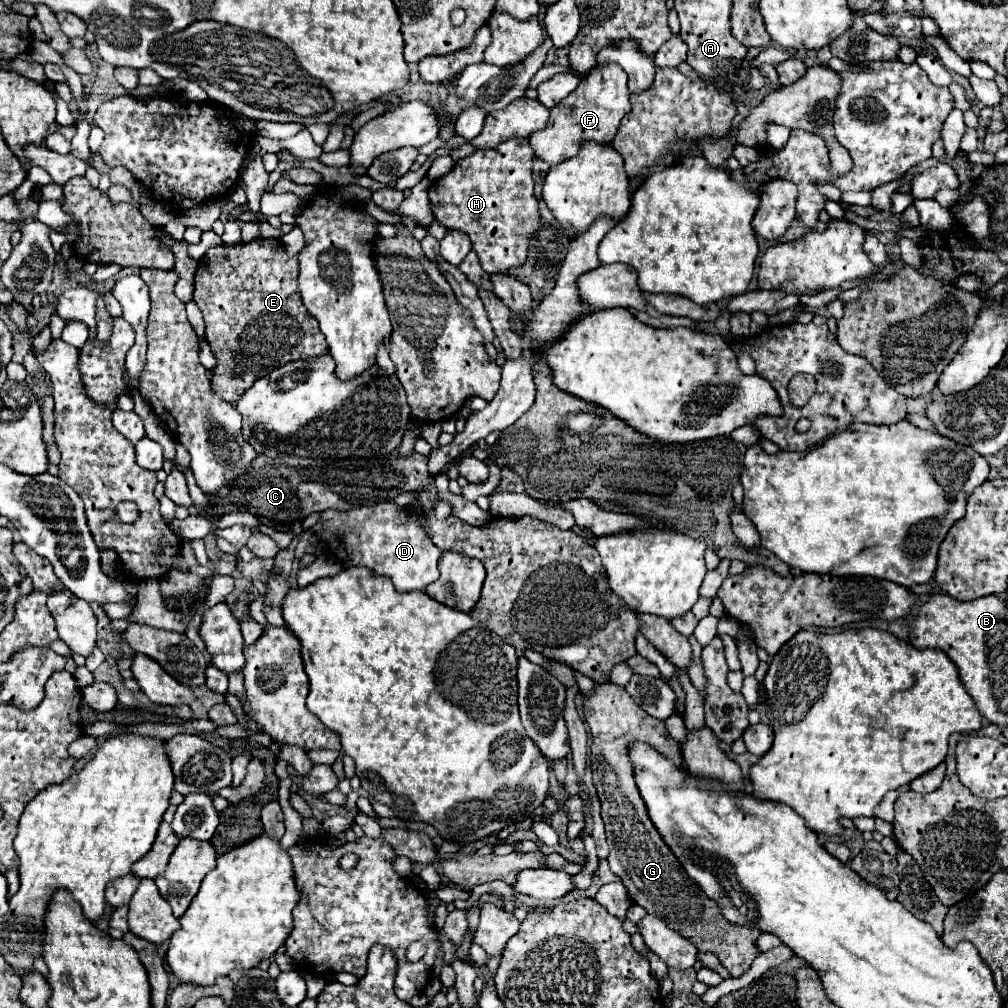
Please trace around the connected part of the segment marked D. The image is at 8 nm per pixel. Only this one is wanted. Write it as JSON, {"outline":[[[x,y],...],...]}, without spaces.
{"outline":[[[381,501],[372,507],[358,507],[352,511],[328,509],[312,527],[314,533],[328,543],[330,551],[346,565],[368,567],[378,575],[392,579],[396,591],[424,591],[438,579],[438,559],[442,551],[420,529],[421,509],[410,512],[390,501]]]}

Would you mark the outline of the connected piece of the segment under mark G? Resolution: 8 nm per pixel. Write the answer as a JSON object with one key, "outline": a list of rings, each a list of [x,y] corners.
{"outline":[[[610,681],[596,685],[596,693],[584,699],[584,717],[594,735],[590,759],[594,771],[594,787],[598,789],[598,797],[602,801],[602,819],[610,845],[610,869],[622,879],[630,893],[630,899],[636,905],[644,907],[656,917],[660,915],[668,927],[684,937],[690,937],[698,951],[714,953],[732,977],[744,975],[750,969],[752,961],[758,957],[756,939],[760,937],[760,931],[754,927],[728,923],[720,913],[716,901],[708,899],[708,895],[704,895],[704,891],[688,877],[682,863],[676,859],[676,855],[672,855],[664,839],[660,839],[634,783],[630,759],[632,743],[648,743],[660,755],[676,763],[676,767],[684,767],[680,745],[670,737],[664,721],[652,719],[630,699],[624,687],[612,685]]]}

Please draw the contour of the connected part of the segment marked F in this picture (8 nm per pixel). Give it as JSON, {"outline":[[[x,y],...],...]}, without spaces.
{"outline":[[[598,65],[594,71],[580,79],[580,85],[550,111],[550,121],[544,129],[534,131],[528,141],[536,157],[548,165],[558,165],[570,157],[576,157],[582,143],[596,141],[610,145],[622,117],[630,111],[630,91],[626,75],[620,65]]]}

